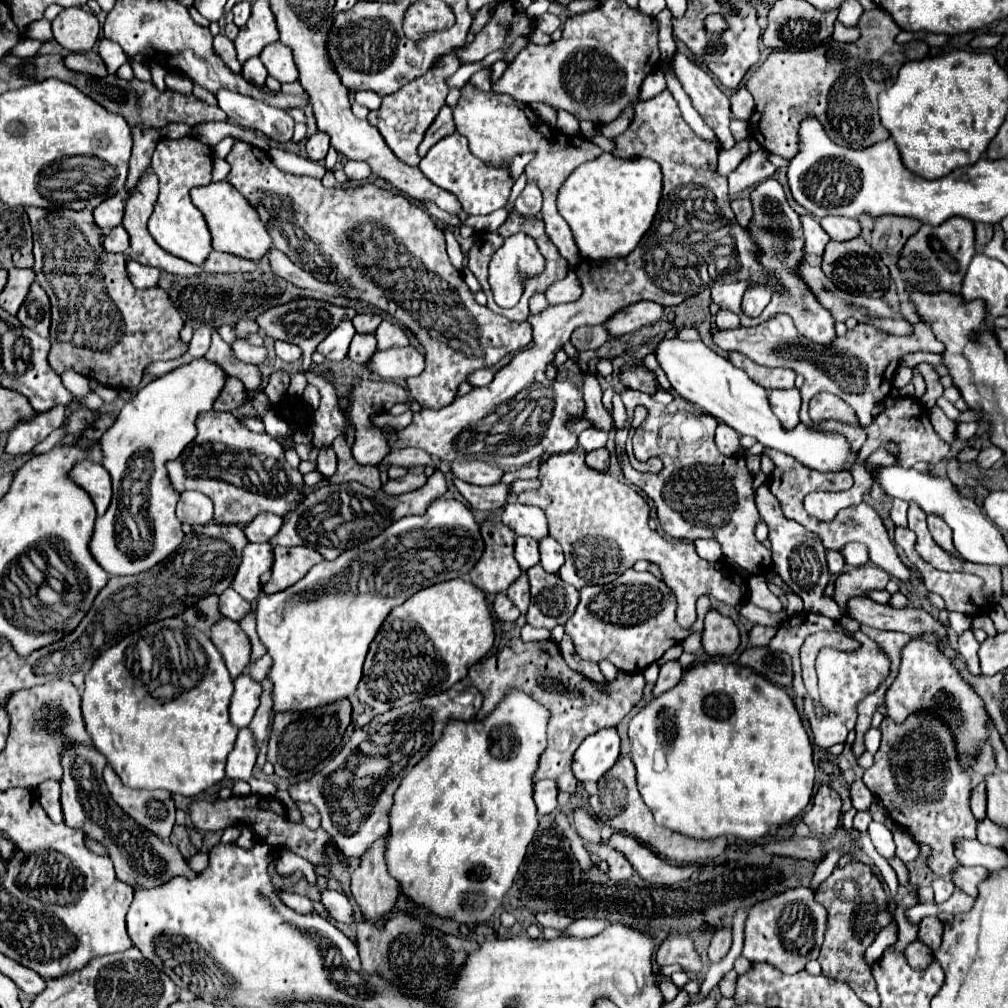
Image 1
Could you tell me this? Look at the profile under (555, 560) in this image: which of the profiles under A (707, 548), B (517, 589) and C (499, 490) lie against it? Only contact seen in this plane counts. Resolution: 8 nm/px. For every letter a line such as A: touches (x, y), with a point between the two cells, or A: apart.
A: apart
B: apart
C: apart

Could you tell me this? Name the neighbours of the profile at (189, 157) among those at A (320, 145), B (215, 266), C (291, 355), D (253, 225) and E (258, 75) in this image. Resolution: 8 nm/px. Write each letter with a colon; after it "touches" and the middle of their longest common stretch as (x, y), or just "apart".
A: apart
B: touches (208, 257)
C: apart
D: touches (202, 213)
E: apart

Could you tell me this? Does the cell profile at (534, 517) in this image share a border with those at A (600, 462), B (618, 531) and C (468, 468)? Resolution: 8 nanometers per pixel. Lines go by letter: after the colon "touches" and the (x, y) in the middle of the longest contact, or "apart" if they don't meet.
A: apart
B: touches (535, 506)
C: apart

